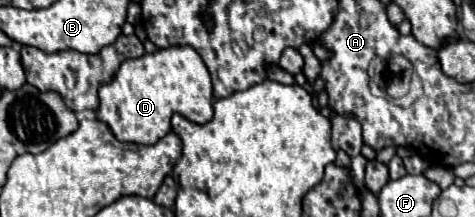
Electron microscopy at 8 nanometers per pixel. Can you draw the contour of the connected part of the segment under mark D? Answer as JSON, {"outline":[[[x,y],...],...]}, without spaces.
{"outline":[[[172,46],[126,60],[114,80],[100,88],[100,108],[96,116],[108,124],[120,142],[148,146],[170,132],[170,118],[174,112],[196,124],[206,124],[214,114],[212,104],[212,78],[200,54],[188,46]]]}

